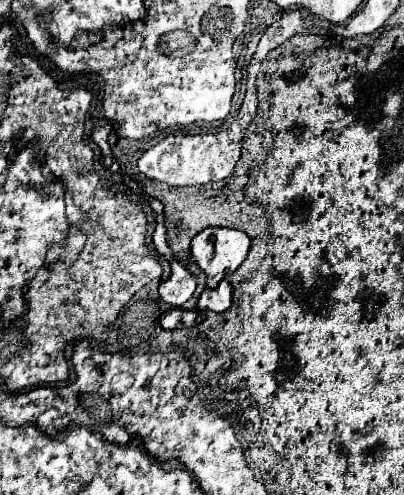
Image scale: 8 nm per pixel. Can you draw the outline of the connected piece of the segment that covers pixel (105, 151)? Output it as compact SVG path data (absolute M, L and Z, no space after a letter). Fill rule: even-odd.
M107 124L105 126L94 129L91 134L91 140L100 147L103 157L112 155L112 150L108 143L108 136L111 130L112 126Z

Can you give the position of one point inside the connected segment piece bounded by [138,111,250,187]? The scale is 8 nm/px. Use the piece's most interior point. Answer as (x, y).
(178, 160)

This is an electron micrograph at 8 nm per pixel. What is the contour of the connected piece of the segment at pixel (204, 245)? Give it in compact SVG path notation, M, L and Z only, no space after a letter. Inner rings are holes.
M206 227L192 239L192 257L206 273L206 285L216 287L228 273L240 267L250 249L244 231L226 227Z

